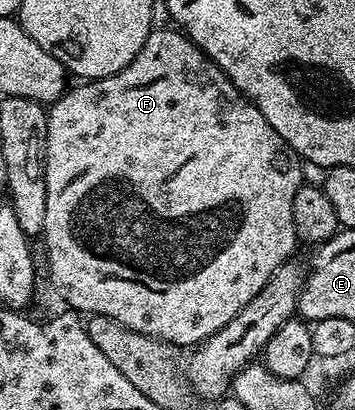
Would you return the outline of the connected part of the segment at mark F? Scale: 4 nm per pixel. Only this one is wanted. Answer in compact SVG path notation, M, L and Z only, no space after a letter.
M178 29L151 30L149 37L145 41L145 45L141 45L141 53L137 53L137 57L133 57L133 61L129 66L104 79L83 81L78 85L80 87L72 86L70 89L64 91L62 97L58 99L56 103L50 104L47 113L45 229L41 236L41 242L47 246L47 267L51 270L51 283L55 286L56 293L71 306L68 308L70 308L72 312L82 313L87 317L104 315L113 321L117 321L121 325L125 325L129 329L133 329L137 333L145 333L154 339L160 339L166 343L173 343L176 348L194 348L196 345L204 343L213 333L220 331L229 321L233 321L233 317L237 317L237 313L241 313L241 309L245 309L245 305L249 305L249 301L253 301L253 297L257 297L257 293L261 293L261 289L269 281L269 277L273 277L275 270L278 269L282 263L288 262L288 260L294 256L291 254L294 253L295 247L297 248L297 240L295 238L295 230L293 229L293 197L297 197L297 189L304 186L304 160L299 158L299 154L297 154L282 137L275 134L273 125L269 125L269 121L265 121L265 117L261 117L259 110L246 99L243 92L236 89L235 86L228 81L226 73L224 73L223 70L193 42L193 40L187 38L186 34Z

